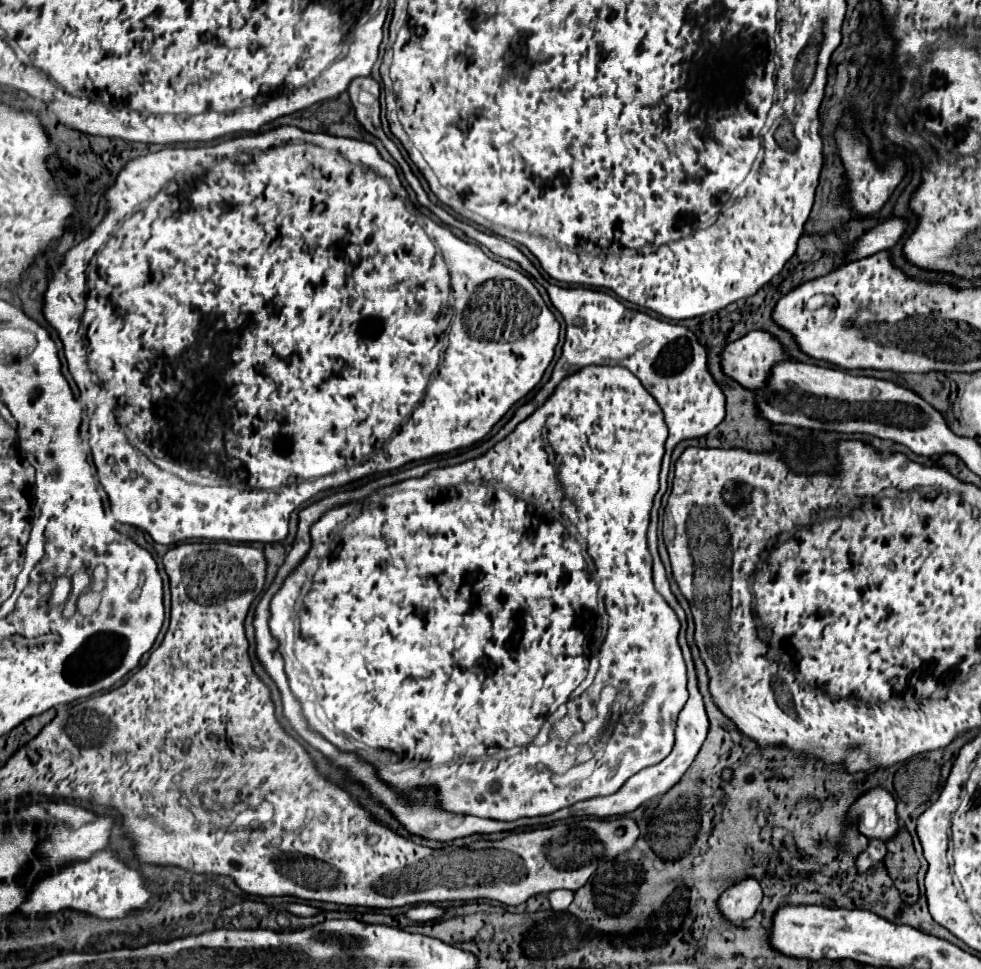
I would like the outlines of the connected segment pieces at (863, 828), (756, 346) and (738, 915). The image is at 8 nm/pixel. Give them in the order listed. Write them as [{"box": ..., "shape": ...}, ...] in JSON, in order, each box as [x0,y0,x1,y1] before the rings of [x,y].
[{"box":[848,788,898,840],"shape":[[[870,788],[868,792],[864,792],[864,796],[856,798],[852,808],[848,808],[848,818],[854,812],[860,814],[862,808],[866,816],[860,816],[854,822],[860,834],[878,840],[890,840],[896,834],[898,830],[896,802],[886,788]]]},{"box":[722,330,788,390],"shape":[[[754,330],[754,332],[748,332],[746,336],[742,336],[740,340],[736,342],[730,342],[724,346],[722,350],[722,372],[726,376],[730,376],[732,380],[736,380],[740,386],[748,388],[748,390],[756,390],[756,388],[762,388],[768,380],[768,374],[770,374],[770,368],[778,362],[778,360],[784,360],[788,358],[780,346],[780,342],[776,338],[772,338],[768,332],[760,332],[760,330]]]},{"box":[718,878,762,926],"shape":[[[746,878],[720,894],[718,910],[726,922],[738,926],[756,914],[760,902],[762,902],[760,884],[754,878]]]}]

